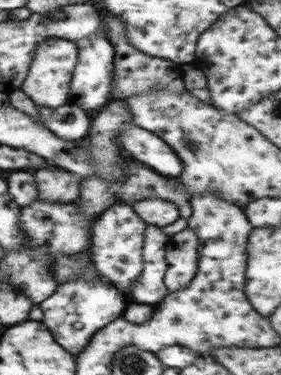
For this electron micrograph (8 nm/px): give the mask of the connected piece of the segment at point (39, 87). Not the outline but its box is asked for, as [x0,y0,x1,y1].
[21,38,78,108]

